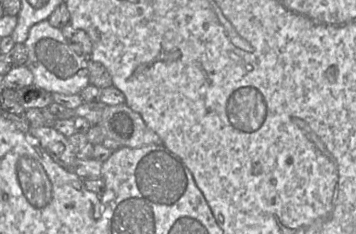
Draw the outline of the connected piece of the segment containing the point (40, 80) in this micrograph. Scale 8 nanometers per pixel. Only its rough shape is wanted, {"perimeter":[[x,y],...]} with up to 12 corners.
{"perimeter":[[48,20],[24,42],[33,85],[79,94],[89,82],[78,55]]}

